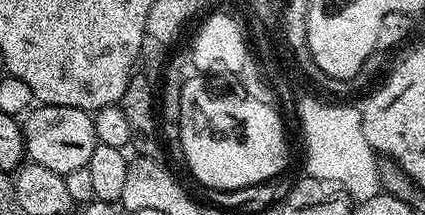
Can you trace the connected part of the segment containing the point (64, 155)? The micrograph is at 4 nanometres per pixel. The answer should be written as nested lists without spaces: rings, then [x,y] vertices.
[[[40,104],[32,108],[26,117],[27,121],[22,122],[23,138],[27,144],[27,157],[34,164],[61,174],[87,168],[97,144],[94,119],[88,110]]]

